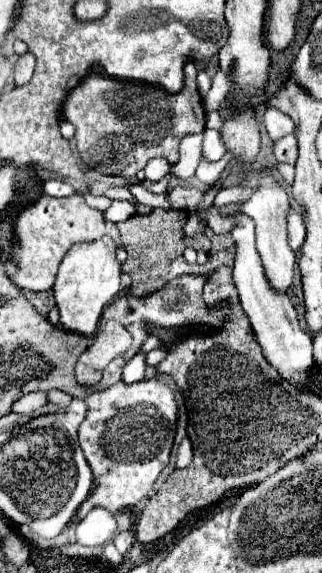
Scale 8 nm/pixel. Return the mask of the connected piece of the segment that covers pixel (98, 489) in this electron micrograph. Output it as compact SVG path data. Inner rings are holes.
M159 379L133 385L119 381L109 389L91 393L85 403L89 409L87 419L79 425L79 443L93 471L93 491L81 503L77 511L79 519L95 507L117 513L123 507L133 507L147 499L159 473L169 463L177 423L173 393ZM157 423L161 423L163 431L157 431Z

